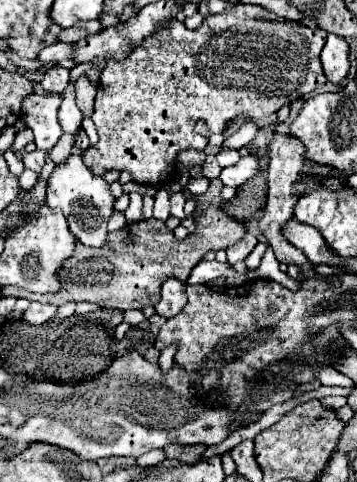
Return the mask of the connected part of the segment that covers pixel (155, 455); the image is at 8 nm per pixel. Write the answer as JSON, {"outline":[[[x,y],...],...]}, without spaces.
{"outline":[[[150,450],[148,454],[140,456],[140,458],[136,460],[136,464],[140,464],[140,466],[158,466],[158,464],[162,464],[164,460],[166,460],[166,456],[164,456],[162,450]]]}

